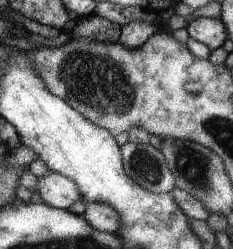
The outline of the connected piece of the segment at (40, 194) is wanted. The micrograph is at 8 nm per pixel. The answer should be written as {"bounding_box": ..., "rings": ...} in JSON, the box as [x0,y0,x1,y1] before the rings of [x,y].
{"bounding_box":[35,172,82,210],"rings":[[[55,172],[37,178],[35,195],[52,208],[68,210],[76,201],[82,199],[76,183]]]}

